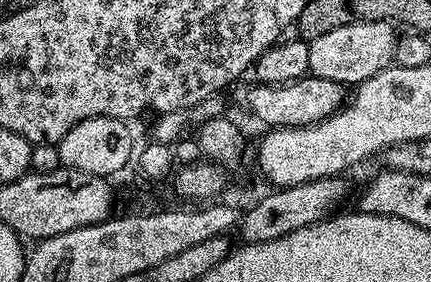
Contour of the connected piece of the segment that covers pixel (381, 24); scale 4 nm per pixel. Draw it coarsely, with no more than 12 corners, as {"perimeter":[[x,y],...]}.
{"perimeter":[[357,21],[310,42],[320,79],[357,87],[394,60],[395,26]]}

